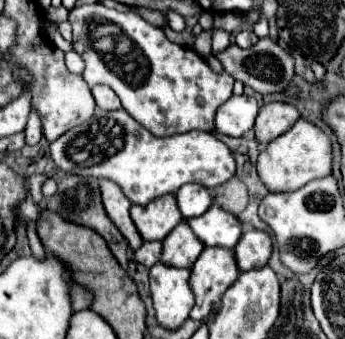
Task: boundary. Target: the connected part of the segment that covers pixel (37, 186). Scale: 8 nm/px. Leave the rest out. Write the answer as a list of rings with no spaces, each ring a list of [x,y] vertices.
[[[34,174],[28,179],[27,184],[29,186],[30,193],[32,197],[35,198],[35,202],[37,202],[37,204],[41,204],[43,201],[41,187],[47,179],[46,175],[39,174]]]

